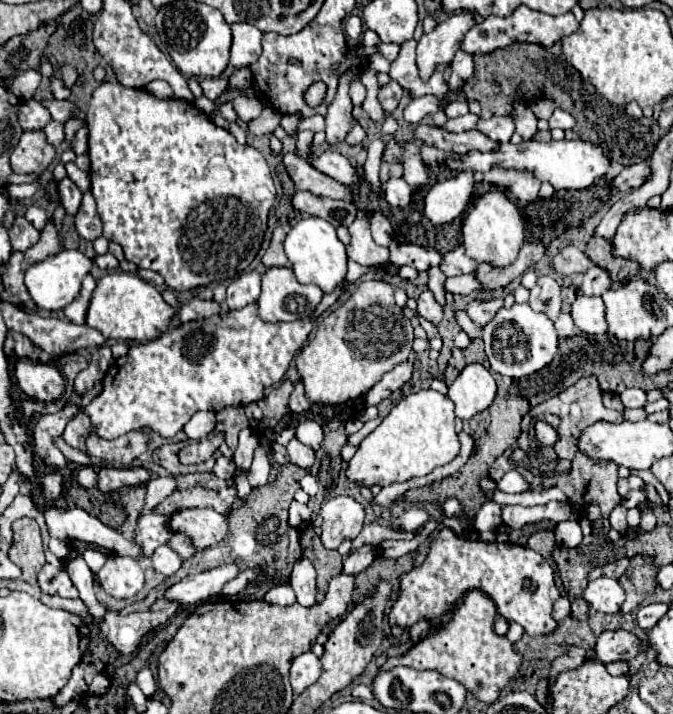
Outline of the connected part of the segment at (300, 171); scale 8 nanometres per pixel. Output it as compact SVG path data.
M284 154L282 162L284 162L290 178L294 180L296 190L308 190L316 196L328 196L334 200L346 200L346 202L354 200L350 186L344 186L344 184L336 182L334 178L318 172L314 166L310 166L298 154Z

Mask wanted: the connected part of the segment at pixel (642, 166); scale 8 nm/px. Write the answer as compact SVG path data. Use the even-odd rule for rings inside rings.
M640 162L640 164L634 164L634 166L626 166L614 180L612 180L612 186L620 192L628 192L628 190L634 190L634 188L640 188L646 180L648 180L648 174L650 174L650 166L648 162Z

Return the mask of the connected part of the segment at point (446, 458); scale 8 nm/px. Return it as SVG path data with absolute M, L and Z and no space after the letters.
M432 388L406 396L390 410L382 424L360 442L358 452L348 462L348 480L366 486L388 486L390 482L404 482L414 476L426 476L436 466L448 464L460 452L454 418L452 400Z

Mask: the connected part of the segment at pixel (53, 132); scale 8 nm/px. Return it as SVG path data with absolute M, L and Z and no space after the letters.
M48 122L44 126L44 132L46 132L46 138L52 146L60 146L64 142L64 124L62 122Z

